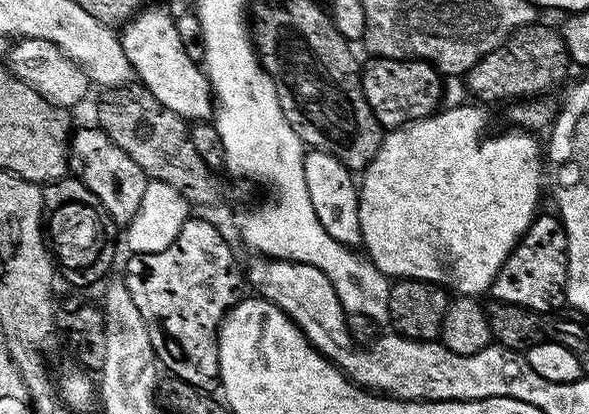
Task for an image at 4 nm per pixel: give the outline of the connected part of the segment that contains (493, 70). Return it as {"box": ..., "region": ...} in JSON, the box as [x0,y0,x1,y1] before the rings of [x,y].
{"box":[464,22,572,106],"region":[[[535,22],[516,30],[503,44],[496,46],[492,54],[484,54],[476,66],[467,70],[464,81],[467,90],[475,96],[471,96],[475,101],[491,106],[497,100],[517,102],[523,98],[553,93],[553,88],[572,69],[572,61],[561,31],[542,23]]]}

